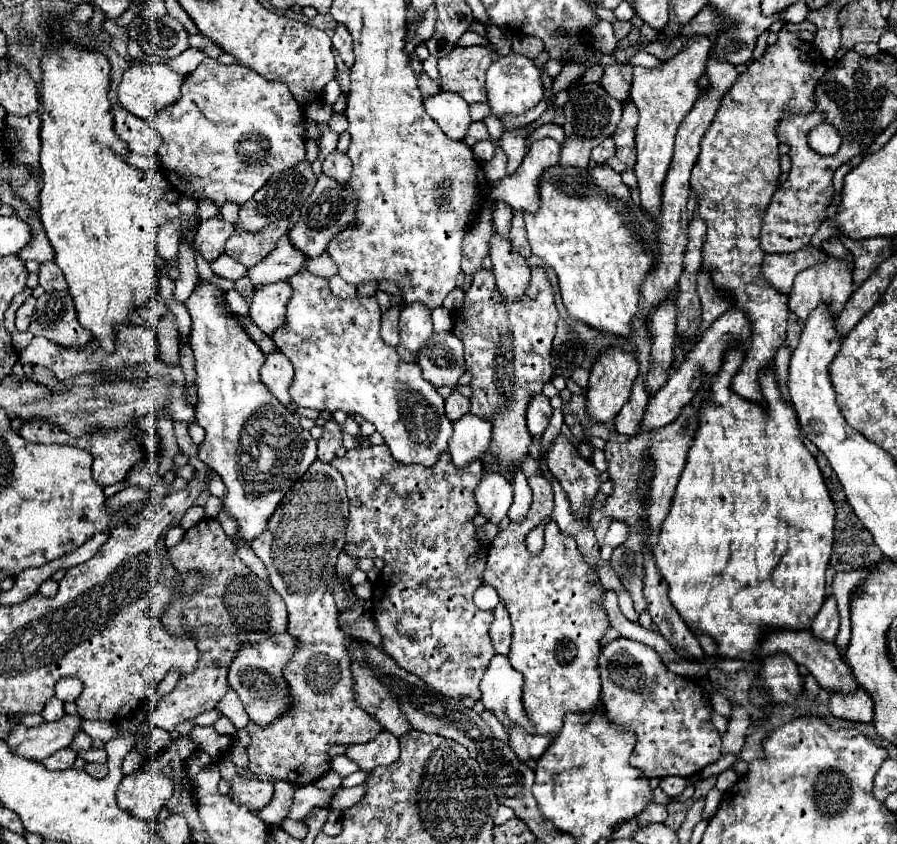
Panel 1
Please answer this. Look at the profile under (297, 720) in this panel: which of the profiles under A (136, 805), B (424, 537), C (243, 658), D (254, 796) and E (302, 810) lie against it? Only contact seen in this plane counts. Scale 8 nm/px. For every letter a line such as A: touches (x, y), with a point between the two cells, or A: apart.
A: apart
B: touches (347, 499)
C: touches (285, 681)
D: touches (261, 779)
E: touches (305, 785)

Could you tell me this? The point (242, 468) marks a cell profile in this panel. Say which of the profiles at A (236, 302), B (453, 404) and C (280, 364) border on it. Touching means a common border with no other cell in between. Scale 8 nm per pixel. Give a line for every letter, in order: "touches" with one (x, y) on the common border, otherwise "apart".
A: touches (229, 305)
B: apart
C: touches (269, 389)

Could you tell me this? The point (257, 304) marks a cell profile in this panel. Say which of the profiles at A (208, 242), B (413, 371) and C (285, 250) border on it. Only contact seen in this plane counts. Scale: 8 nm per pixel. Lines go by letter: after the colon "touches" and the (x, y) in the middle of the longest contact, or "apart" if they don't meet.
A: apart
B: touches (284, 309)
C: touches (270, 283)

